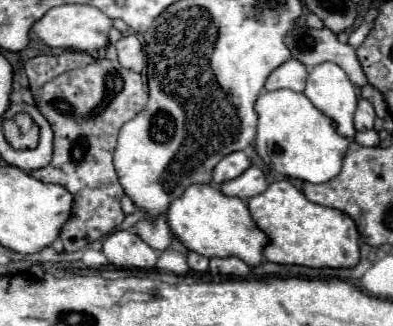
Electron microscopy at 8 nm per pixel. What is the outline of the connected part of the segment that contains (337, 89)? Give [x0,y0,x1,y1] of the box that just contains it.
[304,63,358,139]

